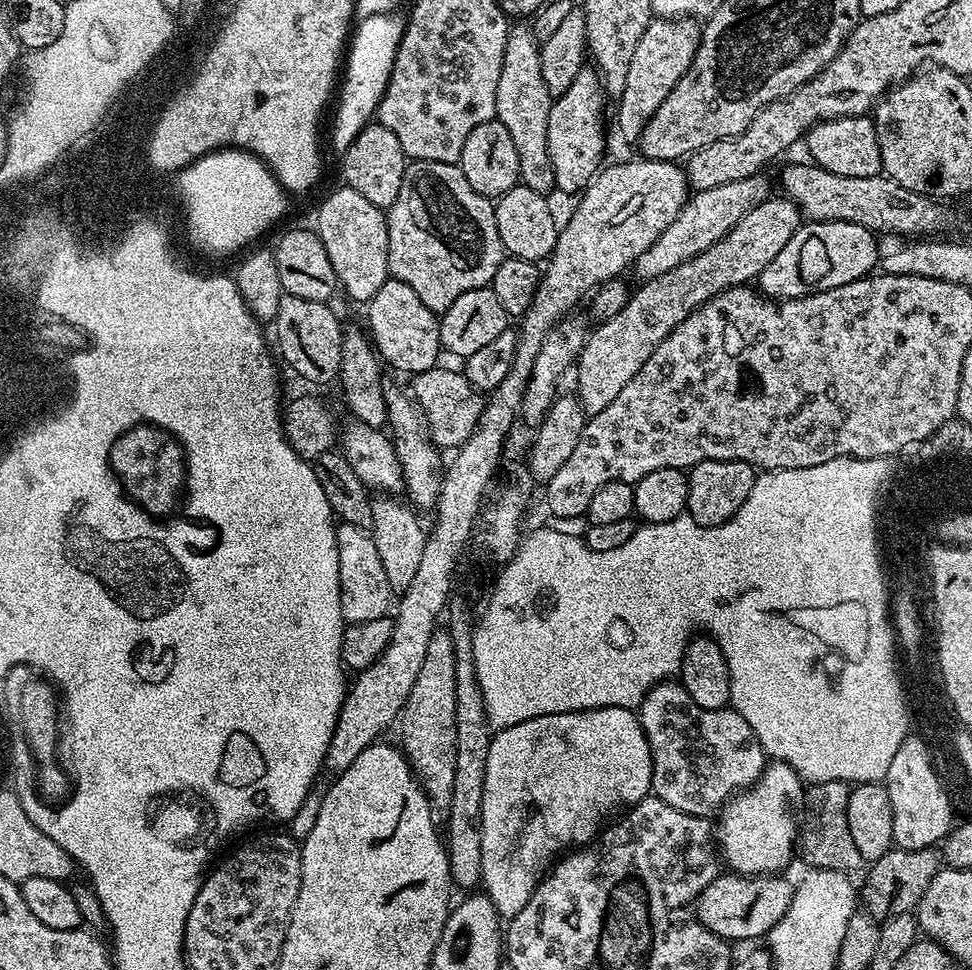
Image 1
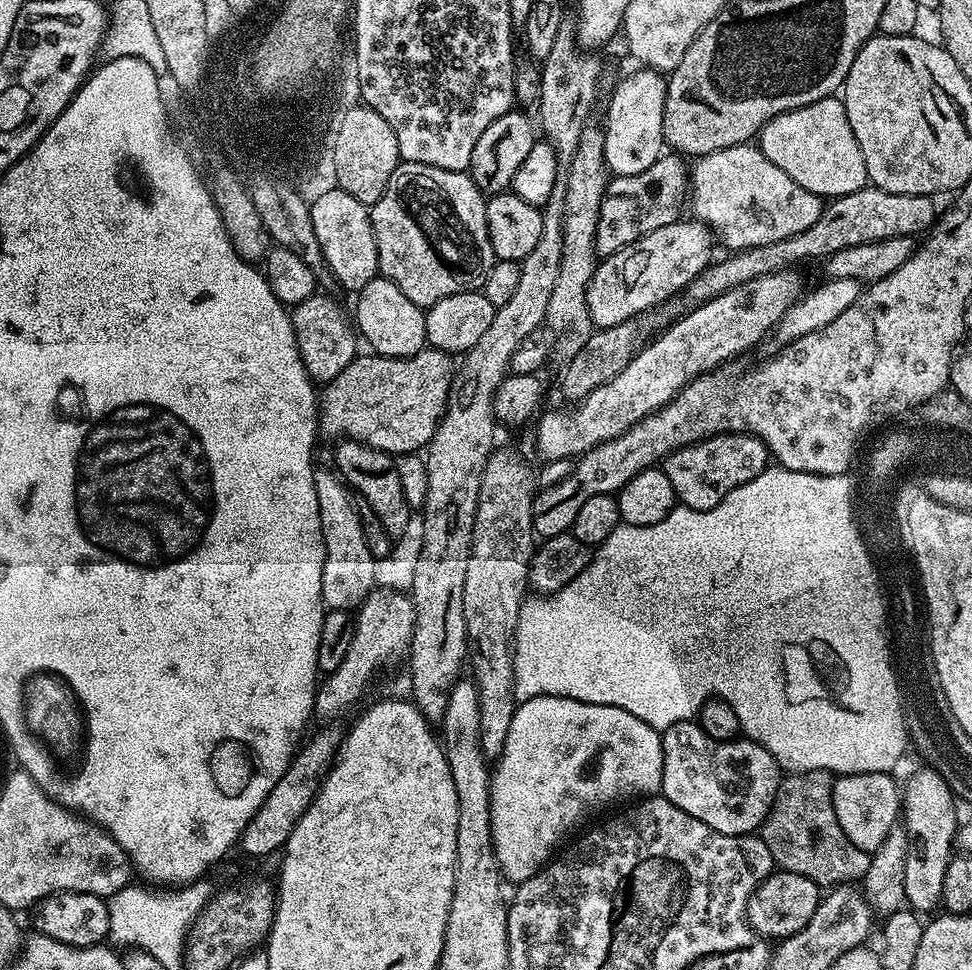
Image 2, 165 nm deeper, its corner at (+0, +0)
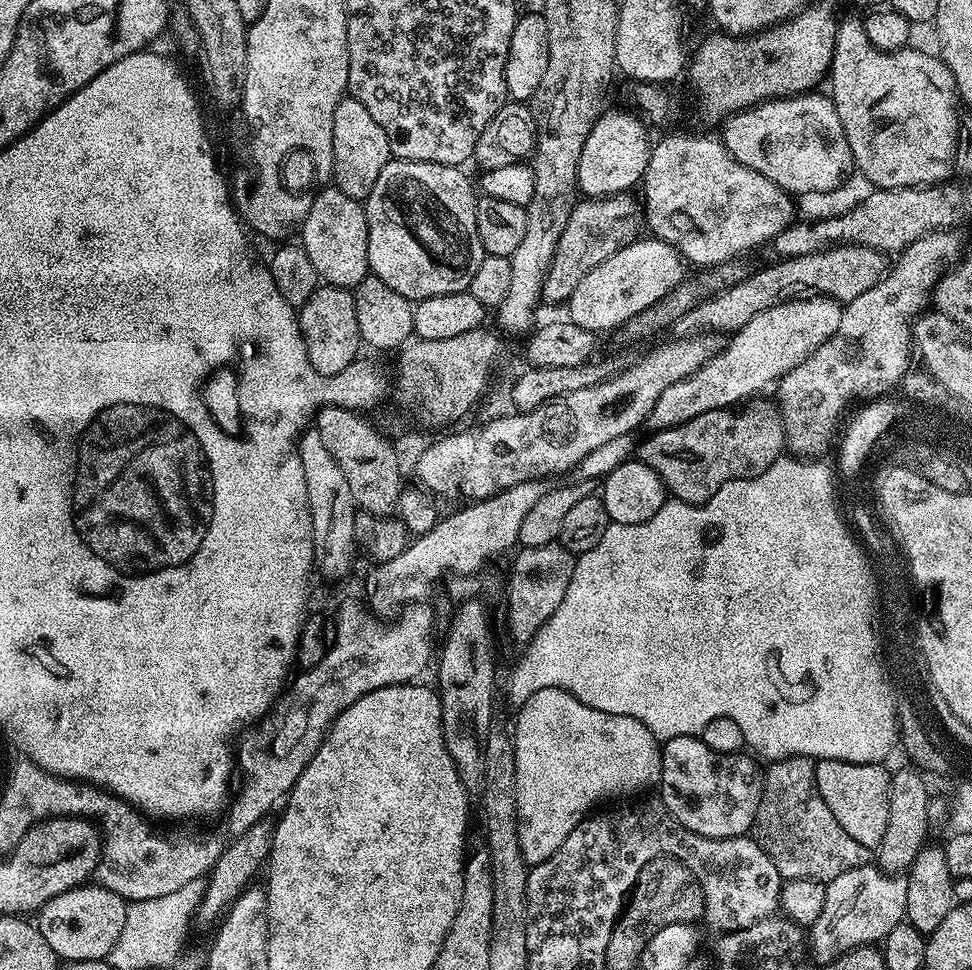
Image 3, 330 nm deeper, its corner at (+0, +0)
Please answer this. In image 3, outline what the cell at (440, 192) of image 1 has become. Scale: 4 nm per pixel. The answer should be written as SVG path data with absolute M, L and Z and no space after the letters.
M389 160L386 166L382 166L382 174L378 174L378 182L374 182L374 190L370 190L367 200L363 201L366 222L368 223L368 266L371 275L382 278L390 290L398 290L398 294L405 296L413 302L434 298L438 294L454 294L466 292L470 286L470 278L478 271L478 265L486 255L482 242L478 238L478 222L476 221L476 201L478 192L472 189L468 176L455 164L435 164L434 162L422 162L421 160Z

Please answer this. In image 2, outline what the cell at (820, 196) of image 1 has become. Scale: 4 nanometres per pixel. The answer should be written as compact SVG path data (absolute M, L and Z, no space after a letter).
M749 142L730 146L726 150L718 150L709 156L699 157L695 161L690 178L692 185L692 204L696 206L695 219L707 224L728 250L753 248L770 242L778 242L782 238L790 238L794 234L802 234L818 222L824 213L825 201L819 196L810 194L810 190L802 190L786 170L778 170L766 154L760 152L755 143Z

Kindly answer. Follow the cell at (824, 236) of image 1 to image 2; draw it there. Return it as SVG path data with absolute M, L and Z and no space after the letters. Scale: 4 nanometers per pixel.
M792 270L771 272L762 278L742 282L718 294L712 300L697 303L693 312L686 313L653 344L645 343L632 357L632 361L617 376L610 378L610 382L598 386L598 390L594 390L586 399L579 401L579 404L573 407L576 409L569 416L564 412L546 413L536 428L536 448L544 455L543 459L566 460L583 456L602 442L621 436L627 428L670 403L697 376L719 369L723 365L720 363L730 359L731 356L740 356L743 352L750 351L771 328L773 331L779 325L780 319L801 299L800 280L793 272Z

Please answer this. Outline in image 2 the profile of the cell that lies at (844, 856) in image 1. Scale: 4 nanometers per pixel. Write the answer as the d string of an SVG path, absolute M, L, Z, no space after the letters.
M822 770L785 775L758 835L766 842L777 869L802 874L821 886L852 886L863 881L872 857L866 850L858 850L846 838L842 826L838 826L832 797L833 779L833 773Z

